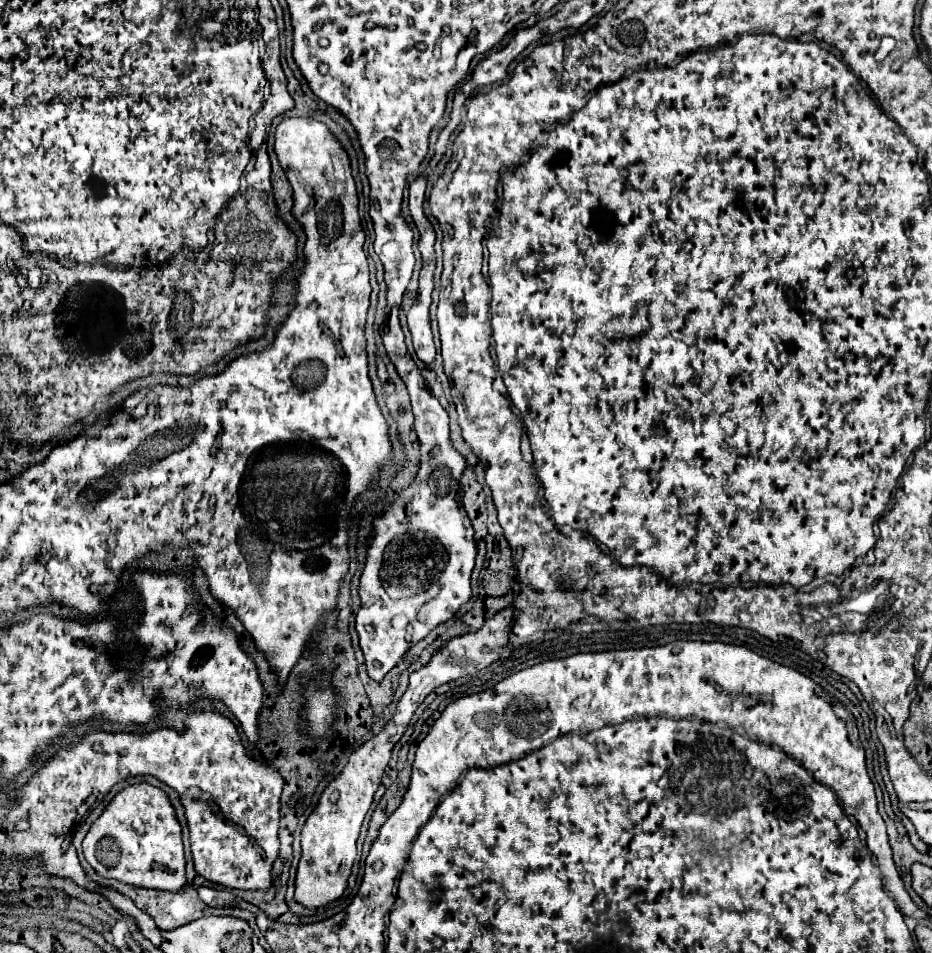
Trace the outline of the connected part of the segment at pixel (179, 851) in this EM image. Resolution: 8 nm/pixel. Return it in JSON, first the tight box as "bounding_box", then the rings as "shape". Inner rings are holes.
{"bounding_box":[82,782,186,890],"shape":[[[140,782],[122,788],[92,824],[82,846],[90,866],[104,878],[116,878],[132,886],[156,890],[172,890],[172,886],[174,890],[180,890],[186,884],[184,868],[172,868],[184,866],[172,862],[184,862],[182,832],[176,810],[172,808],[168,794],[152,784]],[[116,850],[120,852],[118,860]]]}

